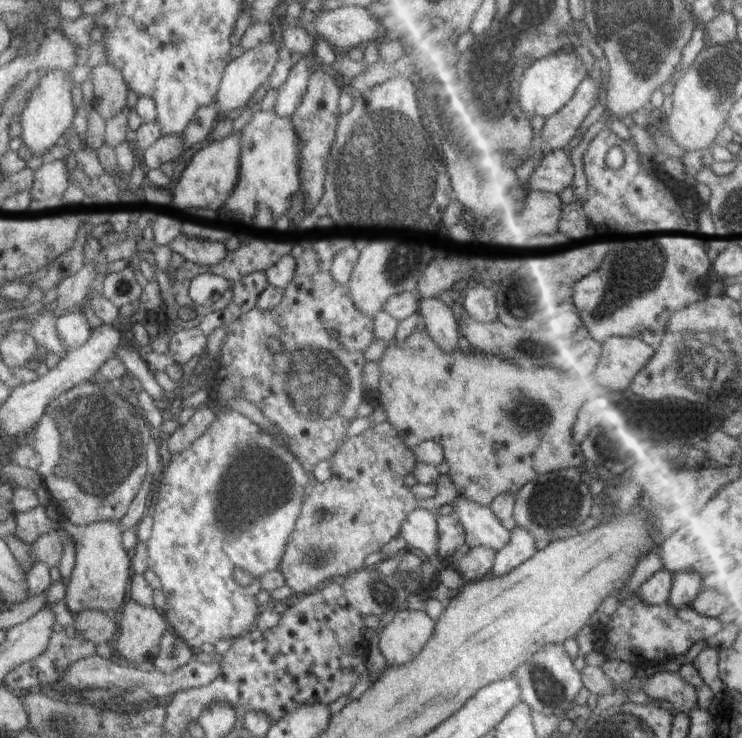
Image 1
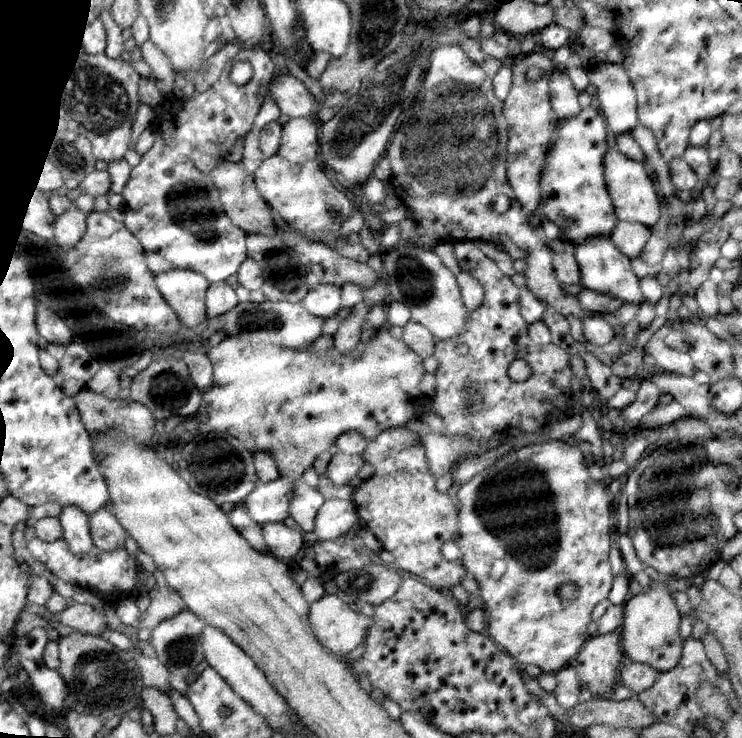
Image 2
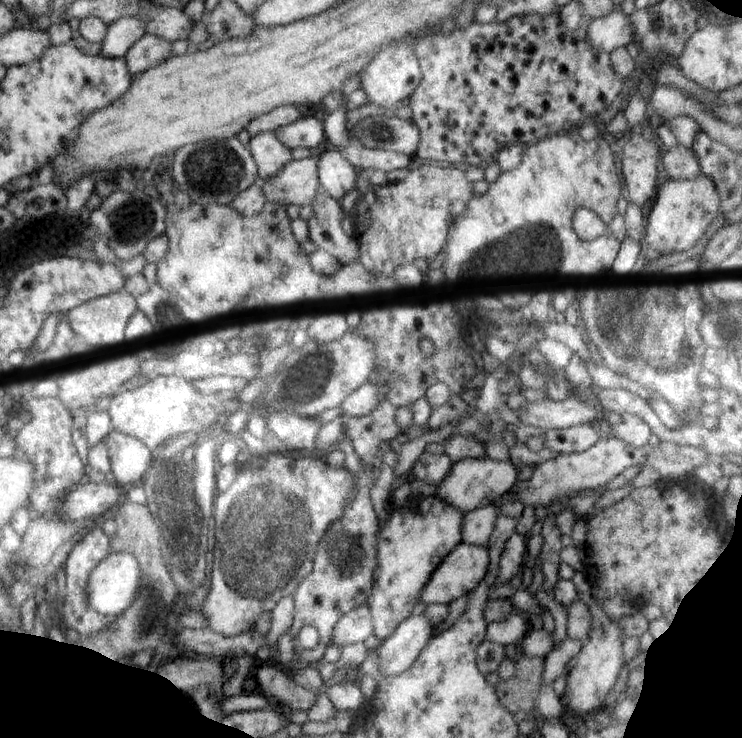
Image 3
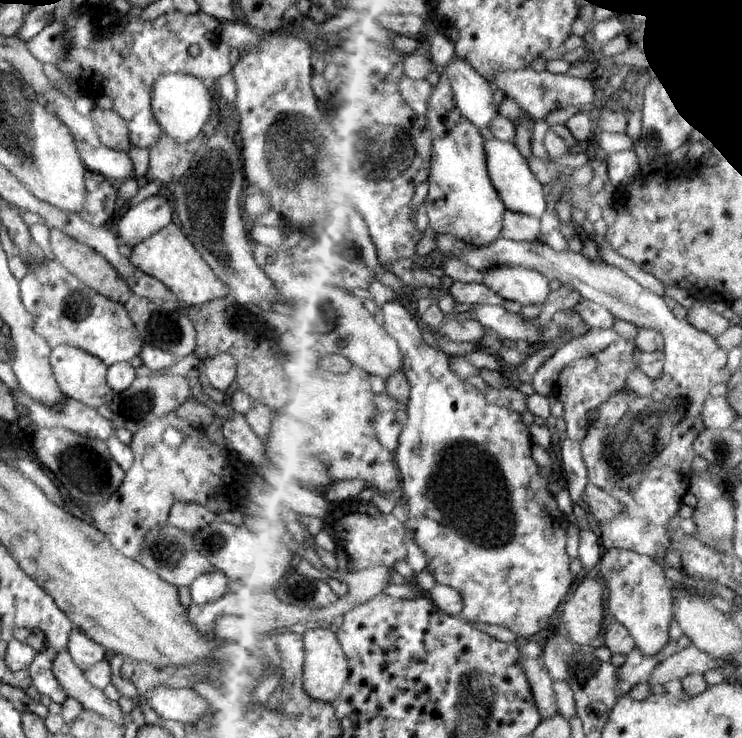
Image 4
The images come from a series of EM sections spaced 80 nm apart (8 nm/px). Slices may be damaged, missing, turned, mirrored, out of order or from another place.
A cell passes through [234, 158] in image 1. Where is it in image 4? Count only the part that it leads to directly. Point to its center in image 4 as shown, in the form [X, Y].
[510, 172]

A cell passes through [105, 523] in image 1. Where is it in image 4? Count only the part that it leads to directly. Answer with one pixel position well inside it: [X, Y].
[640, 597]

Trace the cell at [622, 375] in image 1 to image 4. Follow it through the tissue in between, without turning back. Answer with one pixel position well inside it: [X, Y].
[81, 376]

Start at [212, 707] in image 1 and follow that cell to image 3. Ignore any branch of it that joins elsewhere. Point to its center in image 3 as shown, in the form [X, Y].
[606, 34]

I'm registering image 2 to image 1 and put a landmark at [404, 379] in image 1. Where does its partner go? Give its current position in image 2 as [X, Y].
[385, 376]

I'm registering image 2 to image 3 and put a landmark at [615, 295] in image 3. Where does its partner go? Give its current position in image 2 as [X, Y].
[659, 504]

